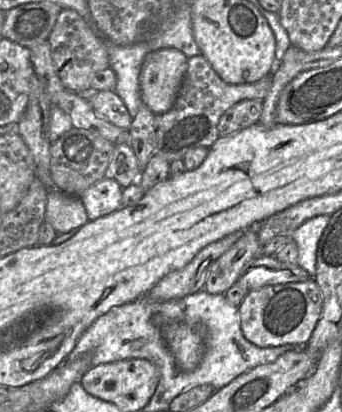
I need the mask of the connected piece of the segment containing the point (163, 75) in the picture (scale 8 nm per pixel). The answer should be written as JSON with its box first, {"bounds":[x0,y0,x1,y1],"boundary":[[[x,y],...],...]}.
{"bounds":[140,48,188,113],"boundary":[[[175,48],[146,55],[140,72],[143,103],[154,113],[168,112],[174,105],[188,68],[188,58]]]}

